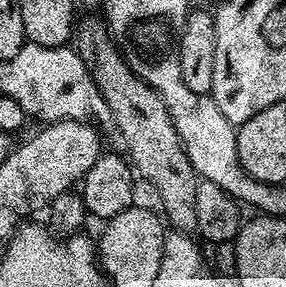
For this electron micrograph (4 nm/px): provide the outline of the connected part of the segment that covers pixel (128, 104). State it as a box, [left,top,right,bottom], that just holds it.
[73,18,198,234]

